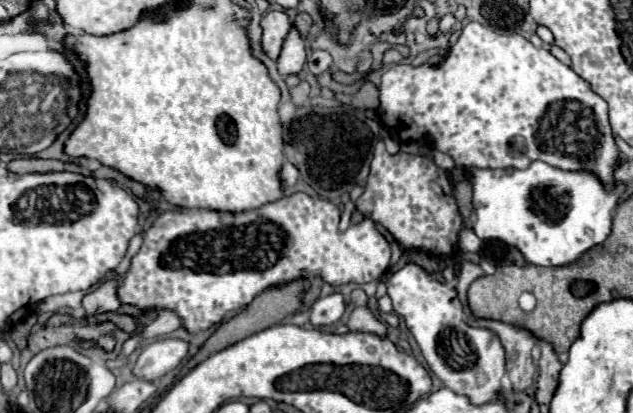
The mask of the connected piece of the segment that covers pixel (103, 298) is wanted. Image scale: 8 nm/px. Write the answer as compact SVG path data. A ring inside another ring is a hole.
M109 281L109 283L103 283L101 287L97 287L95 291L87 293L81 299L81 307L83 307L85 315L91 317L91 315L97 315L97 313L117 311L119 309L119 301L117 301L115 289L117 289L117 283Z

